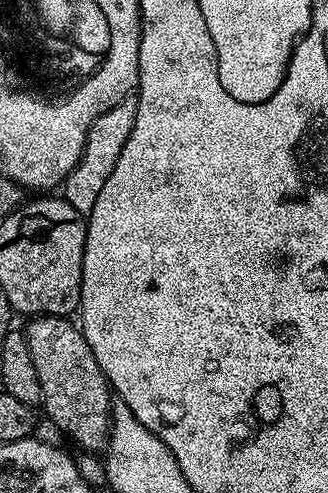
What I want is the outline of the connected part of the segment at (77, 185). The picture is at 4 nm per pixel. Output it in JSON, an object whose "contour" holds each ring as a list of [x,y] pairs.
{"contour":[[[132,96],[121,100],[109,112],[97,116],[87,133],[85,148],[81,152],[81,160],[61,183],[61,196],[75,211],[81,215],[88,215],[97,204],[97,195],[101,188],[105,188],[105,180],[113,172],[113,164],[117,164],[117,156],[121,156],[121,148],[125,148],[125,140],[129,140],[129,132],[133,132],[133,120],[137,120],[138,97]]]}

